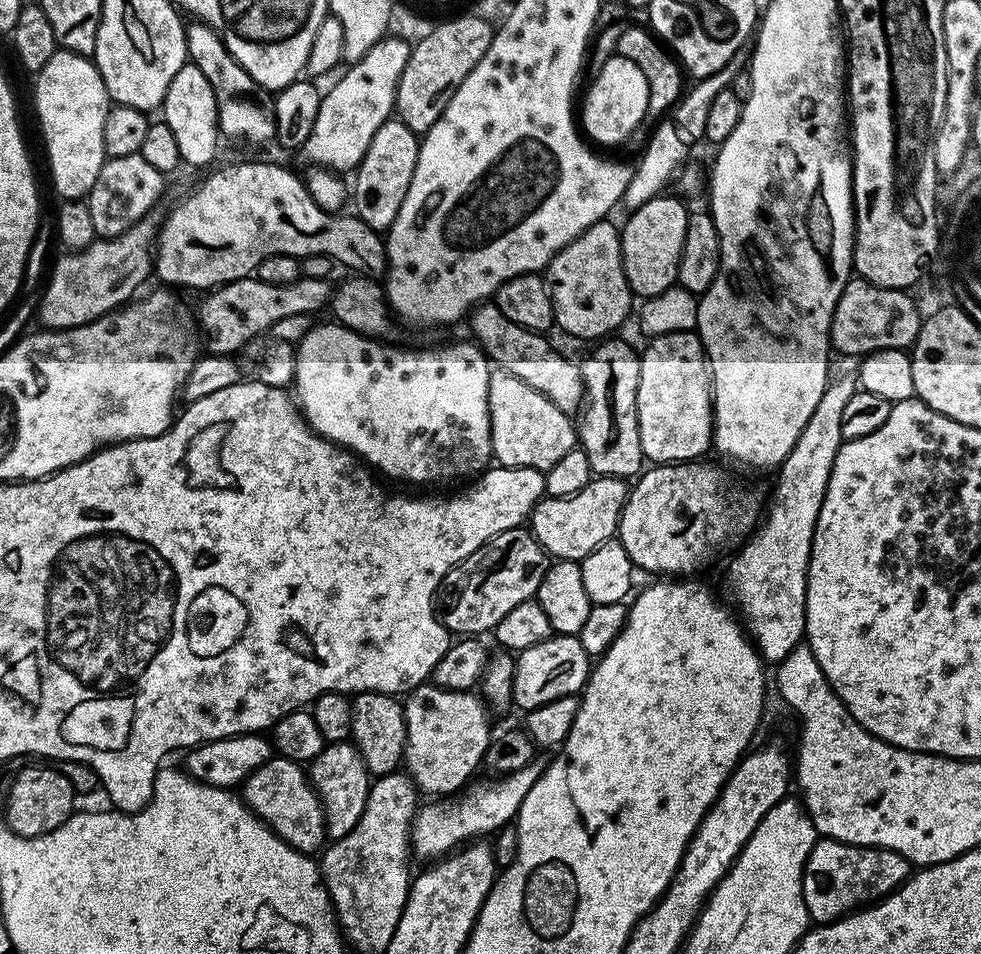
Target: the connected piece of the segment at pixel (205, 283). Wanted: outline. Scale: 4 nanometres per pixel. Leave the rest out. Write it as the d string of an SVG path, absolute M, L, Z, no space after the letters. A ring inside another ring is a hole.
M260 160L228 164L225 168L210 173L162 220L158 228L158 239L154 244L154 276L164 286L211 290L228 284L231 280L253 275L257 264L271 256L303 258L322 255L339 267L346 266L347 271L369 278L378 278L378 275L381 277L384 272L385 241L375 229L366 226L354 214L344 215L318 207L314 198L310 198L307 183L280 164L263 164Z

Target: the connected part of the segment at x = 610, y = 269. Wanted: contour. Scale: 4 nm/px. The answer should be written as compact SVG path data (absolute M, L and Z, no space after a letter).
M605 218L591 224L565 248L559 248L546 269L555 327L580 340L596 342L615 333L612 331L634 312L634 293L624 274L624 263L620 257L620 228L610 221Z

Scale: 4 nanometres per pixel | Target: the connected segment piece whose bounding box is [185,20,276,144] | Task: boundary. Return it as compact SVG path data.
M191 21L185 27L189 61L198 66L214 90L219 133L246 144L273 141L276 134L275 99L267 89L254 82L240 63L226 50L224 40L208 24Z

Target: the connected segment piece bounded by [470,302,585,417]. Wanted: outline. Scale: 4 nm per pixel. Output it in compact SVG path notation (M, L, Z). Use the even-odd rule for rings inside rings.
M482 302L470 314L472 330L476 343L497 367L508 375L526 382L531 389L538 390L554 402L558 410L567 416L575 417L583 407L585 386L581 376L580 364L564 358L556 352L548 339L541 333L532 332L528 328L518 326L506 318L495 303Z

